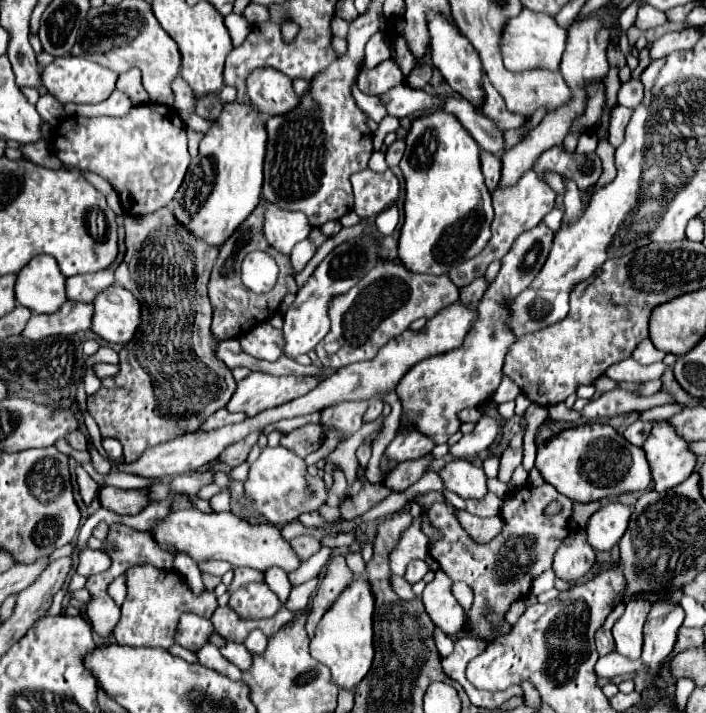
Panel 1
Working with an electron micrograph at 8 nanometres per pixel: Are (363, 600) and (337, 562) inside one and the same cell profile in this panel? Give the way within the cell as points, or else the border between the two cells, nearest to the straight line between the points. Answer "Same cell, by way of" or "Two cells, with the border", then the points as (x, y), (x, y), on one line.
Two cells, with the border (325, 615), (330, 606), (333, 606), (333, 603), (337, 601), (341, 593), (344, 593), (345, 589), (348, 589), (354, 578), (357, 577)

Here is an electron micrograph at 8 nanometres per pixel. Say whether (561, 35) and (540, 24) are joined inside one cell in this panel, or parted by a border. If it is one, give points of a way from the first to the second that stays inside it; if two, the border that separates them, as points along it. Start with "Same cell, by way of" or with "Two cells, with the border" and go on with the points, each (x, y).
Same cell, by way of (550, 32)

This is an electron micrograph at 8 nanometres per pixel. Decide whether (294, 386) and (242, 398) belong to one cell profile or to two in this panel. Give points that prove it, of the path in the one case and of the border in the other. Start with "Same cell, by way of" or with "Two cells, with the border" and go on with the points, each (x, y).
Same cell, by way of (268, 389)

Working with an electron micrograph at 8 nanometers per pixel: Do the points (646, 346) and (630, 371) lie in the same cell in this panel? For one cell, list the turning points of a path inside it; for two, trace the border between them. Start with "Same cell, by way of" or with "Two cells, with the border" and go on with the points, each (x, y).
Two cells, with the border (632, 357), (636, 362), (639, 362), (641, 365), (644, 366), (649, 366), (654, 362), (662, 362)

